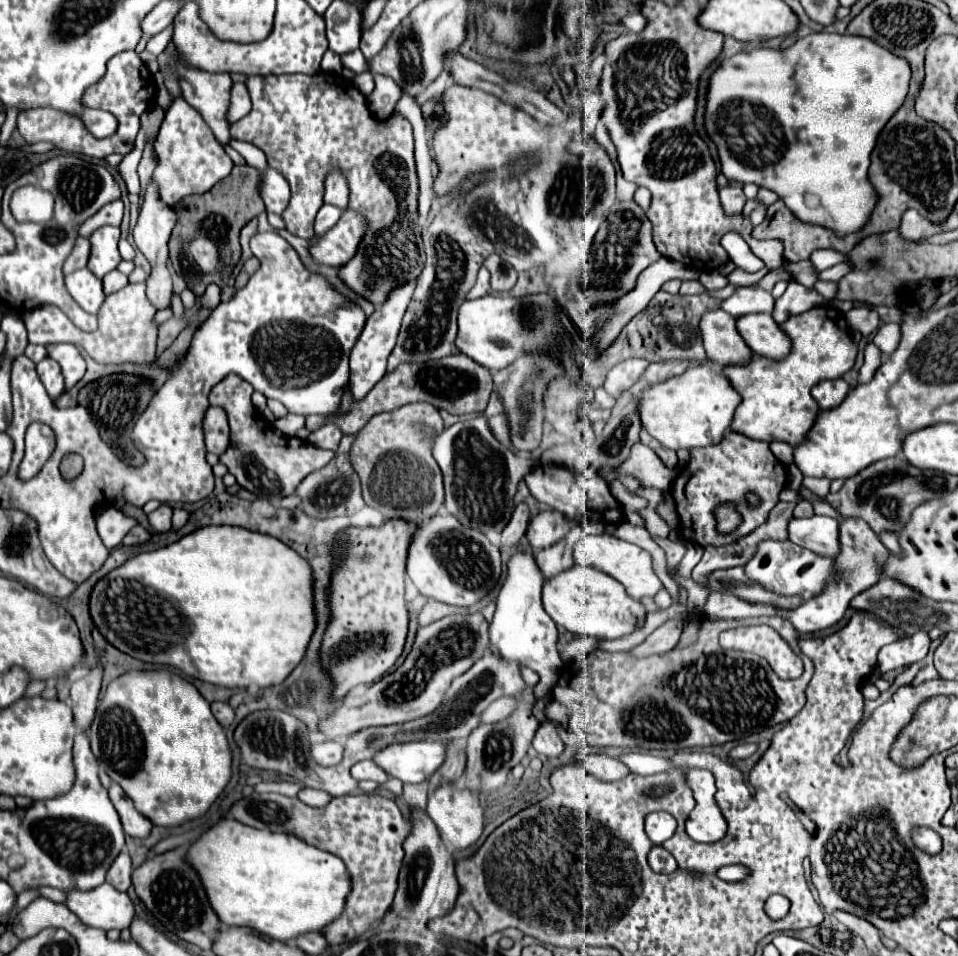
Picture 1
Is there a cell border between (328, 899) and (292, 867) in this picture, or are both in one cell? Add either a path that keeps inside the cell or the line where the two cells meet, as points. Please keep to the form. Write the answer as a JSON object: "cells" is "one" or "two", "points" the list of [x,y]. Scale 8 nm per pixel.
{"cells":"one","points":[[323,889]]}

